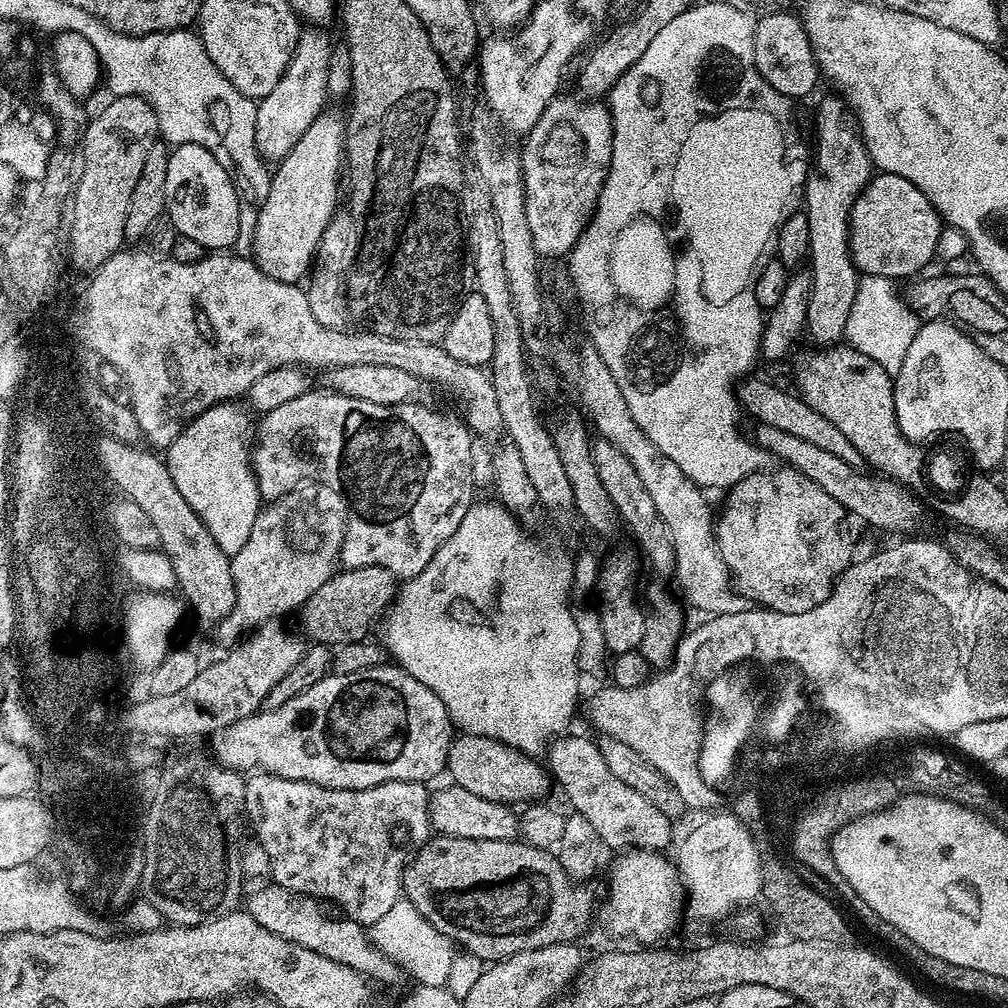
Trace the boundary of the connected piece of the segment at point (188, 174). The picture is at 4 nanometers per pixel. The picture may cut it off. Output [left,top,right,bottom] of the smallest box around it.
[166,144,240,250]

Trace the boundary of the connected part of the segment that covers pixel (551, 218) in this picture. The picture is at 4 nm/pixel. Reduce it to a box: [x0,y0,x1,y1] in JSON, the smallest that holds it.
[520,94,612,257]

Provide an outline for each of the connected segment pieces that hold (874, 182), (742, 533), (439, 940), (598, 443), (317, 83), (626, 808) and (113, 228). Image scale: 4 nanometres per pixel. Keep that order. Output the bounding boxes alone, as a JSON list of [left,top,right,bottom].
[[848,172,942,282],[714,466,854,614],[370,899,454,988],[592,438,676,575],[254,26,333,162],[546,736,673,849],[66,96,160,274]]

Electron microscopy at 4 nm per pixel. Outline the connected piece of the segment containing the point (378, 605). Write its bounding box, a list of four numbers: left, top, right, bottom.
[300,566,398,648]

